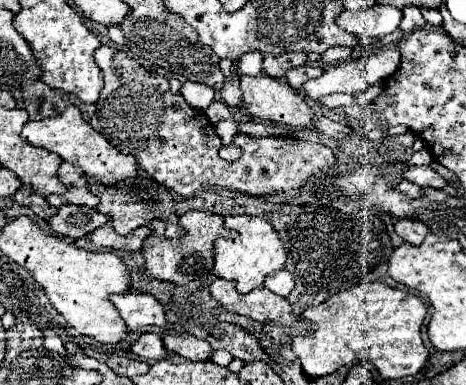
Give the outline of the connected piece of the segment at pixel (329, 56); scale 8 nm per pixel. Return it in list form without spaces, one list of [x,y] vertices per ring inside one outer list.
[[[331,47],[329,51],[325,51],[325,53],[319,57],[319,61],[325,61],[325,63],[329,63],[329,65],[335,65],[335,63],[339,63],[339,61],[345,61],[349,55],[351,55],[351,49],[347,49],[347,47]]]

